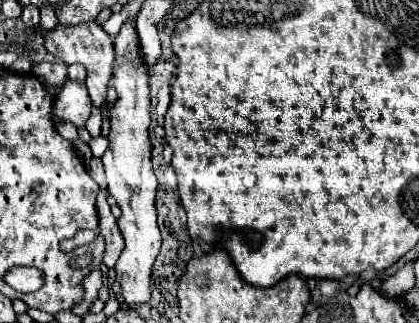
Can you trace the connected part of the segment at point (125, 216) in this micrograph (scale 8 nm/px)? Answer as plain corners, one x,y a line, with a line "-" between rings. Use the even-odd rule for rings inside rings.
128,19
122,29
114,37
114,73
112,87
118,93
118,99
110,105
110,133
108,133
108,149
102,155
108,191
118,201
122,209
122,217
118,219
118,227
126,241
126,247
116,263
116,283
122,287
122,295
128,307
138,307
152,299
150,275
154,259
160,251
160,229
156,223
156,175
150,165
150,67
144,61
140,51
138,33
134,27
134,19

